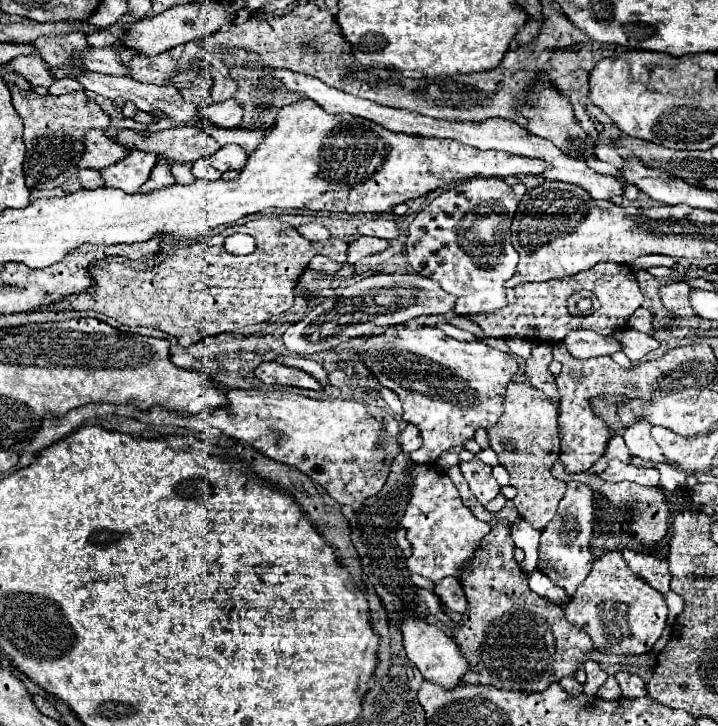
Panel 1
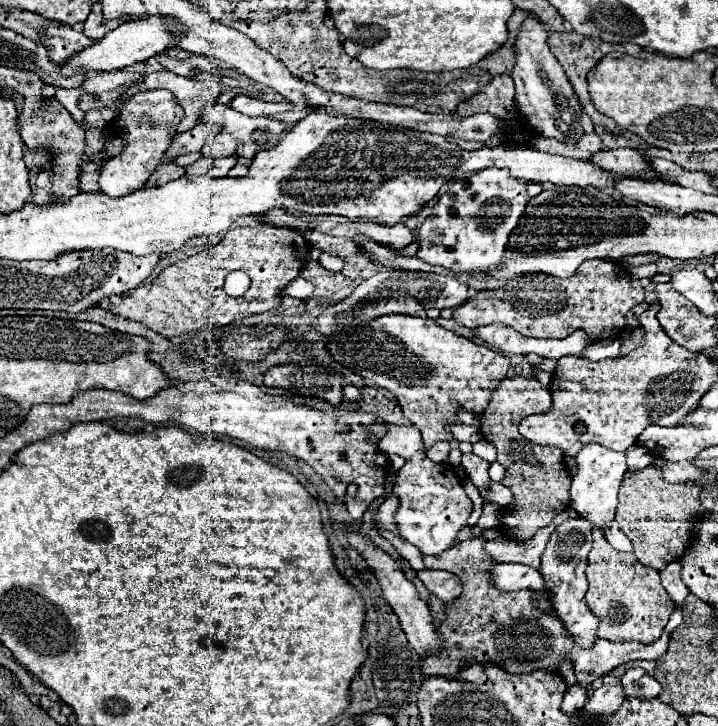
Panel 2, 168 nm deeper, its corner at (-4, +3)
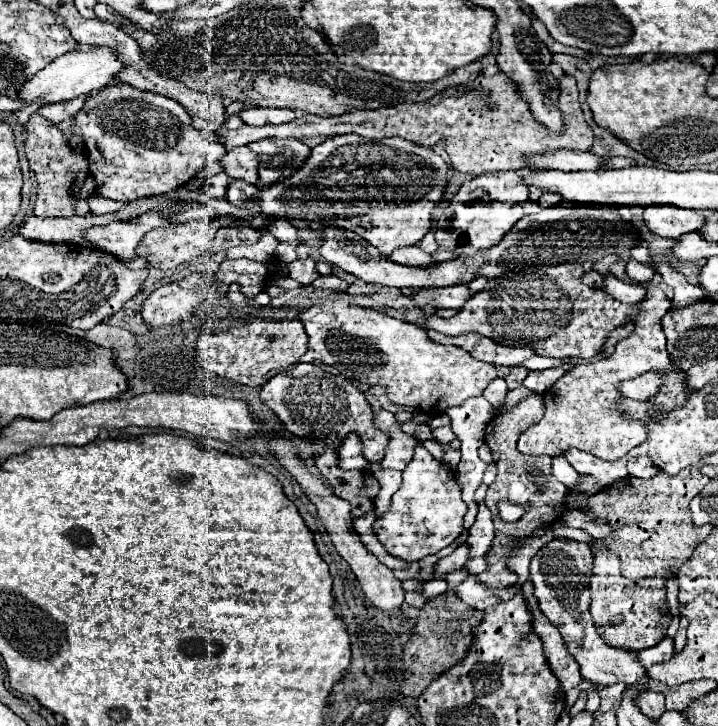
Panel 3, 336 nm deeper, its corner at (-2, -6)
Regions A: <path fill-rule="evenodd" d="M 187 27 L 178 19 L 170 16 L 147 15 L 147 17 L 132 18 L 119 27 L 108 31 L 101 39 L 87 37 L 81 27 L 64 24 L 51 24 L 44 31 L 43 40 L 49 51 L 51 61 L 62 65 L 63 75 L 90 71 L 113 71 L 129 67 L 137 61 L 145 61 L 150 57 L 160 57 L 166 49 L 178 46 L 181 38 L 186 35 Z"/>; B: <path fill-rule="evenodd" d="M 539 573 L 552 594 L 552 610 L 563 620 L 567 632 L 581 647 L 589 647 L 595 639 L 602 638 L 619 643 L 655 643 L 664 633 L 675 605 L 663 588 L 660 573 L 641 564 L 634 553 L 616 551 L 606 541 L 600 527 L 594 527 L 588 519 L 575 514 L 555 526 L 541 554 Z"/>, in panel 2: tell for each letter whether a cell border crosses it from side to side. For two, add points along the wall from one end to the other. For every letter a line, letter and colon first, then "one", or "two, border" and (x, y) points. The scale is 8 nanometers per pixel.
A: two, border (96, 42), (83, 48), (62, 66)
B: two, border (594, 527), (587, 555), (587, 589), (583, 600), (599, 619), (598, 637)

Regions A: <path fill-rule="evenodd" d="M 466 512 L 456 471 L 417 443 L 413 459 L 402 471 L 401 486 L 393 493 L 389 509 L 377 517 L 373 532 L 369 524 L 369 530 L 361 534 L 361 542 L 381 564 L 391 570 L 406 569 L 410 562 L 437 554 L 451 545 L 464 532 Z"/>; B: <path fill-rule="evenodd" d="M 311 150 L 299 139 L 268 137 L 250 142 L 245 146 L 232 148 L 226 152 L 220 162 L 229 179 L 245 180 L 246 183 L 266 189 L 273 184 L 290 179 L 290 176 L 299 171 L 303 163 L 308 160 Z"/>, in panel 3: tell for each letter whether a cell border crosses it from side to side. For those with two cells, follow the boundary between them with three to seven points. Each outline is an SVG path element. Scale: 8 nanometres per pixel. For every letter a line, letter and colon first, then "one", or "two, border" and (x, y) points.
A: two, border (373, 531), (378, 541), (391, 555), (408, 563)
B: two, border (247, 147), (252, 149), (259, 157), (259, 165), (257, 167), (258, 185)

